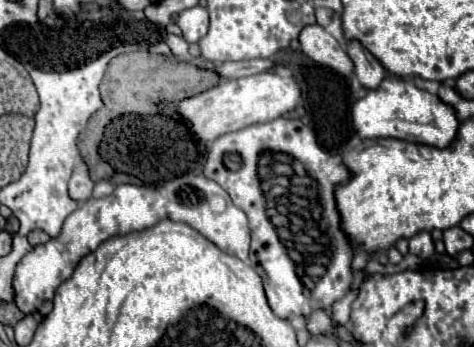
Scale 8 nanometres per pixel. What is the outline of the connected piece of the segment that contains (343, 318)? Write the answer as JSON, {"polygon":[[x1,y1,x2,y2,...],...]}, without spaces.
{"polygon":[[356,288,356,290,350,290,340,302,336,302,336,304,332,306,332,310,336,310,336,314,334,314,336,322,348,324,348,320,350,320,350,306,352,306,352,302,356,300,356,296,358,296,358,288]]}

